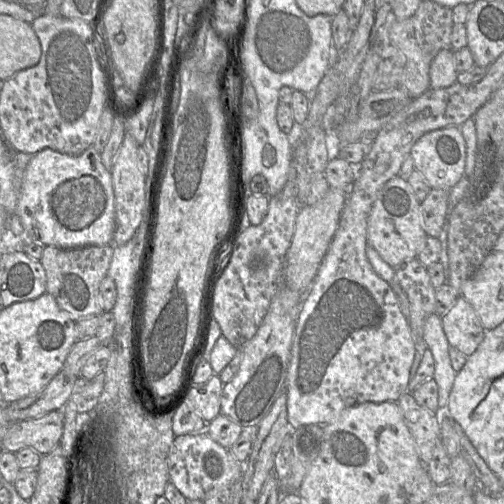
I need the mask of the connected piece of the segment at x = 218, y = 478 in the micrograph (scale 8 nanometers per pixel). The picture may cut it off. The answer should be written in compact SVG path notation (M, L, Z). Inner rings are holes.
M207 433L175 436L168 454L169 481L187 500L203 501L208 492L229 487L242 477L242 463Z

